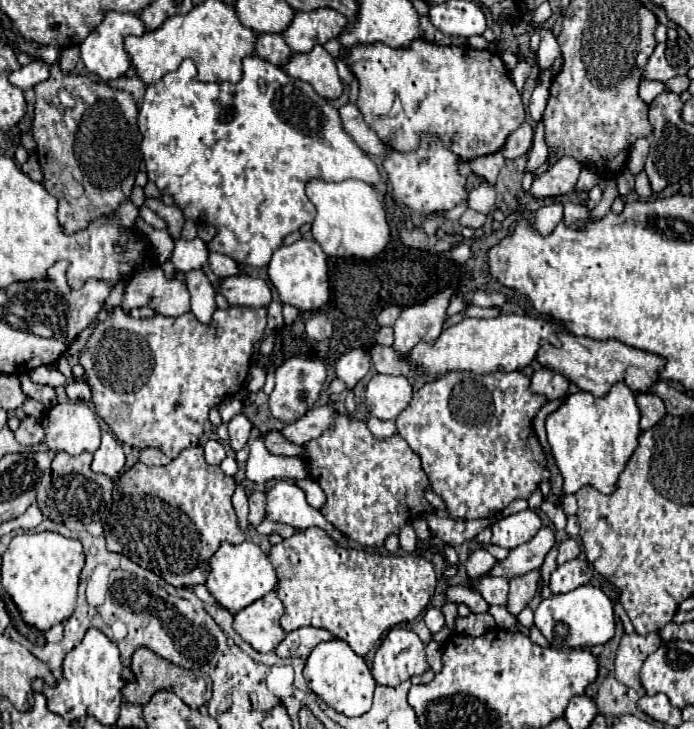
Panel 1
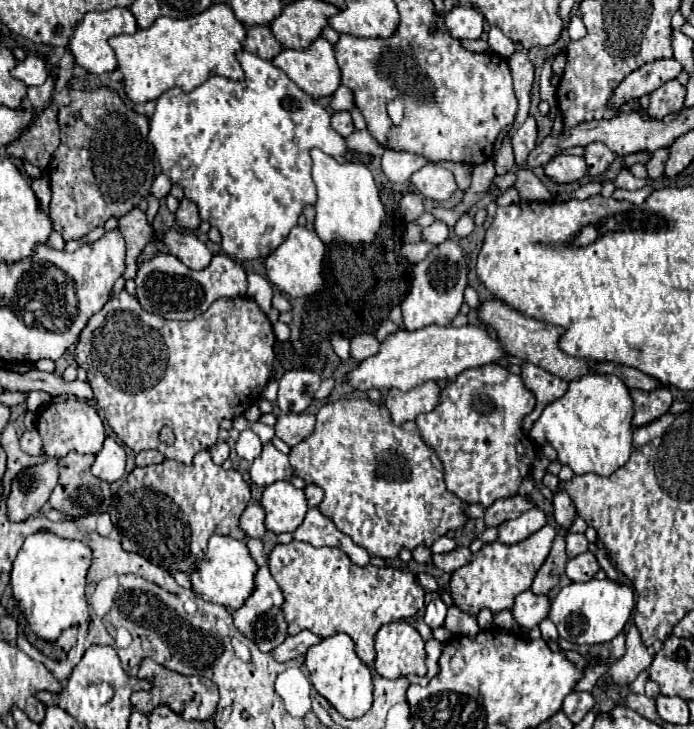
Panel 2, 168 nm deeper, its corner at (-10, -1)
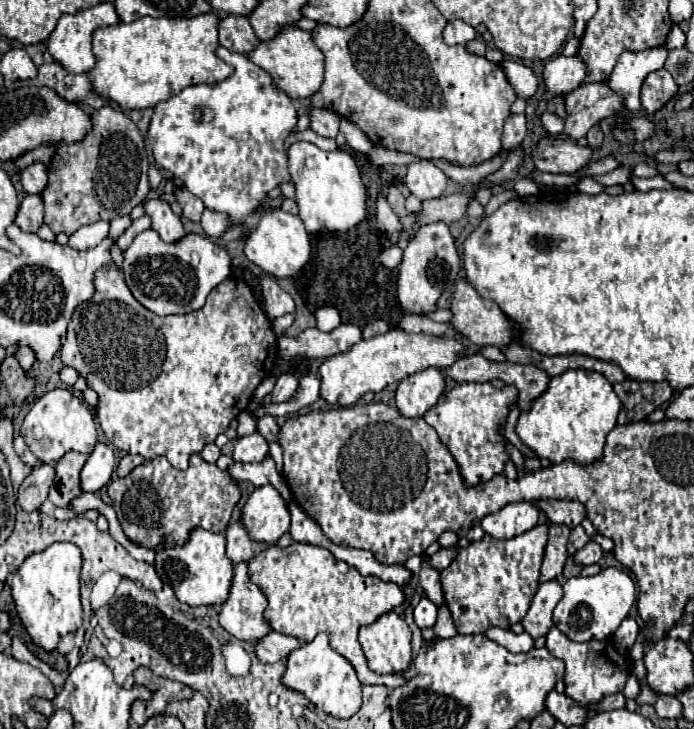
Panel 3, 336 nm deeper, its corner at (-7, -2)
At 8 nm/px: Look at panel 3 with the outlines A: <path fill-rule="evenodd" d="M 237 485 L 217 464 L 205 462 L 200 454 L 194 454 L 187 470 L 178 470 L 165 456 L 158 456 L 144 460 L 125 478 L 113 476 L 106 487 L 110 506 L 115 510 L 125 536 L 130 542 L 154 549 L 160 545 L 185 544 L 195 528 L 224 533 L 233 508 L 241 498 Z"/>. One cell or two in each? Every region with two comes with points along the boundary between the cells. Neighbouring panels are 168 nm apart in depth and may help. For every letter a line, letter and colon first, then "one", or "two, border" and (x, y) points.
A: one

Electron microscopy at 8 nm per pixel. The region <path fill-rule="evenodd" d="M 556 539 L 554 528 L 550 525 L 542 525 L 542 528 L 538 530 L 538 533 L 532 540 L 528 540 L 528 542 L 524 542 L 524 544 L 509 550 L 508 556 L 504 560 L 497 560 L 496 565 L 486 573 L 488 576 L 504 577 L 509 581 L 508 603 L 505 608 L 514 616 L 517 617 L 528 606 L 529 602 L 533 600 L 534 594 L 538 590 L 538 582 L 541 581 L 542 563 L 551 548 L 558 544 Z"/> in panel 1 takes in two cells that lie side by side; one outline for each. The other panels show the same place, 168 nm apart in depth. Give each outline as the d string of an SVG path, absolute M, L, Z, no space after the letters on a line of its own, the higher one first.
M542 525L532 540L509 550L508 556L504 560L497 560L496 565L486 575L504 577L510 581L510 579L524 576L527 572L541 568L546 554L558 544L556 539L554 528L550 525Z
M541 568L527 572L524 576L510 579L508 603L505 607L508 612L517 617L533 600L539 581L541 581Z

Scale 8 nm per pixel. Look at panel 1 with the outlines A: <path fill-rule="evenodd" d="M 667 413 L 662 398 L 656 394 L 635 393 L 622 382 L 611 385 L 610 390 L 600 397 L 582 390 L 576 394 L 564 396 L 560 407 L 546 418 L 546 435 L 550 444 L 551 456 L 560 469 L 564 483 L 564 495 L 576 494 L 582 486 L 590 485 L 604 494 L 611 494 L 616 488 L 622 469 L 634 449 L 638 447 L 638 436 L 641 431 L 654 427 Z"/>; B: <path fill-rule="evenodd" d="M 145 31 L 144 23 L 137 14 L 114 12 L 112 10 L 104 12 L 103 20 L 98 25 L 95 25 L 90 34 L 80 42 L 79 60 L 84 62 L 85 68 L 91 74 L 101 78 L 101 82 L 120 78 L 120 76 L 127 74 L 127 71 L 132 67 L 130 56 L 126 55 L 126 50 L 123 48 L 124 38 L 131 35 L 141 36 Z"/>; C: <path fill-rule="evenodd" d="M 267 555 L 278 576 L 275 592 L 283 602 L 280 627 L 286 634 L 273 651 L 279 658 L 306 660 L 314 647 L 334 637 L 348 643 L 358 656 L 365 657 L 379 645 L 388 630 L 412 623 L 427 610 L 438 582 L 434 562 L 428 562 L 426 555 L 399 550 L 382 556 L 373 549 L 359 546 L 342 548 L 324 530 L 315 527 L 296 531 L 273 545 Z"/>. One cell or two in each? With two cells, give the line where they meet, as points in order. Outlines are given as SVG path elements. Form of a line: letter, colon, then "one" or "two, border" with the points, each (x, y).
A: two, border (635, 393), (634, 399), (640, 414), (638, 422), (641, 430)
B: one
C: two, border (286, 633), (298, 627), (312, 625), (327, 629), (335, 636)

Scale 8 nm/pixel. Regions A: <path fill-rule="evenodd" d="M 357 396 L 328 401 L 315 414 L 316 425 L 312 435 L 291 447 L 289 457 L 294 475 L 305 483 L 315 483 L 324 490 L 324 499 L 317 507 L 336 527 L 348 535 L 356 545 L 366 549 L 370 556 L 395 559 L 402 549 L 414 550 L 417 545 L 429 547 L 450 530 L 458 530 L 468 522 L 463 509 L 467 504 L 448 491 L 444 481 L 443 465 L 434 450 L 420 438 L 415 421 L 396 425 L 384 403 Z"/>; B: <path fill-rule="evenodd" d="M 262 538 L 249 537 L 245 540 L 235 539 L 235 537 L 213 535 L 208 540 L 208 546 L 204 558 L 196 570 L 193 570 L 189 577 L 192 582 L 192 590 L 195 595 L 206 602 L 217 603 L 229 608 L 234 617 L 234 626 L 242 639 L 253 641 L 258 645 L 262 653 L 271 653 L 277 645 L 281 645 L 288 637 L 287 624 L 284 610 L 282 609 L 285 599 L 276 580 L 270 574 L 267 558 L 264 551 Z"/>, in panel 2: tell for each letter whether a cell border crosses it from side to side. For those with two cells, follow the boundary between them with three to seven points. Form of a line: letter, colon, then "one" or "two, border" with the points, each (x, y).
A: one
B: two, border (245, 540), (249, 554), (258, 568), (254, 577), (255, 587), (243, 603), (232, 611)

